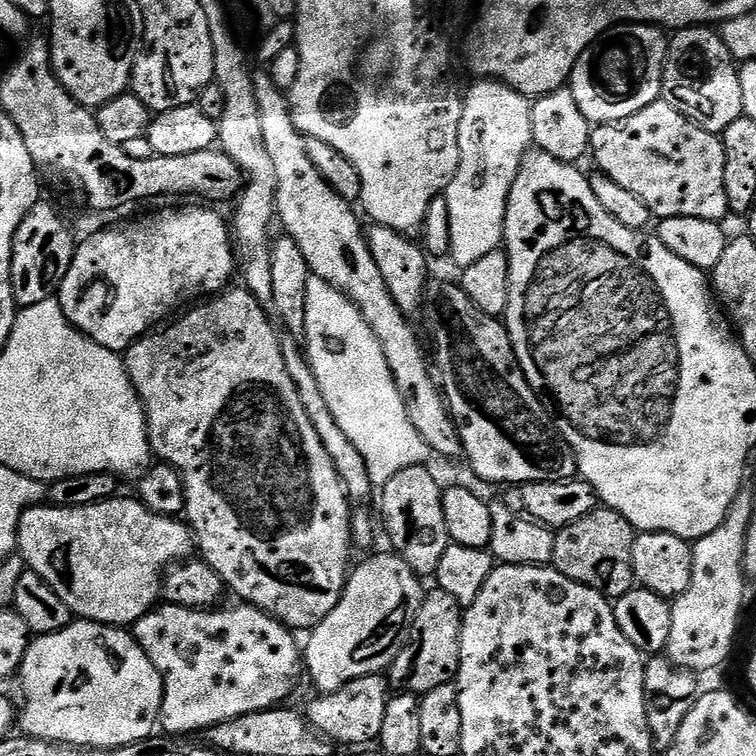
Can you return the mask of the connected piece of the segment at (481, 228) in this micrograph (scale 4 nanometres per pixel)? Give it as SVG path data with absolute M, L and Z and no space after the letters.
M480 78L475 82L464 96L462 122L458 126L458 170L443 194L446 206L450 206L448 256L460 270L474 266L486 254L501 251L510 190L534 144L529 97L499 80Z

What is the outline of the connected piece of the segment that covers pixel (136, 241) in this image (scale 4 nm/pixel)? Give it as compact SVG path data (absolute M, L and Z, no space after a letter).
M200 207L204 208L164 208L117 228L104 228L89 240L81 239L58 293L68 321L98 346L123 354L140 337L149 335L156 326L152 324L170 315L172 308L183 309L201 297L211 298L225 291L233 283L232 272L234 276L238 268L232 234L225 217L223 220L211 212L211 207Z

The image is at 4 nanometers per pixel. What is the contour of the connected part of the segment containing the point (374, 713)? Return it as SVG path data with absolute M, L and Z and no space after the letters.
M379 675L358 678L336 692L317 695L317 700L308 708L308 714L306 712L306 720L325 740L336 746L379 741L382 718L386 718L389 701L389 697L384 696L384 688L385 681Z

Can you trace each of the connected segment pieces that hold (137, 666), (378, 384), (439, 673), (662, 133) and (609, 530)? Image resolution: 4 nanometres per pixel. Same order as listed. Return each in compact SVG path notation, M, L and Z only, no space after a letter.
M77 619L54 634L36 636L29 643L26 654L24 655L24 661L20 663L18 669L19 680L20 692L24 695L24 713L21 716L19 713L18 724L19 727L20 724L24 727L21 728L23 735L33 736L39 740L49 740L55 744L72 744L75 748L121 748L122 746L137 744L140 740L147 740L155 733L152 731L157 731L160 718L160 703L162 702L162 694L164 693L164 683L158 674L158 670L154 670L150 658L146 658L142 646L138 646L138 642L132 637L131 631L114 628L110 624L95 624L92 620Z
M312 278L306 286L303 339L308 340L308 364L318 378L322 398L334 414L334 422L342 426L342 434L362 456L373 485L383 486L399 472L427 465L427 460L433 459L432 447L414 430L414 422L406 414L378 338L374 338L356 305L325 280Z
M432 590L425 595L422 606L414 618L408 643L396 655L396 661L387 669L386 680L404 694L417 698L438 686L453 683L460 665L460 622L462 609L450 594Z
M667 99L654 101L650 106L638 110L638 114L630 114L630 118L595 125L590 156L591 159L596 159L596 164L600 167L597 168L599 175L618 182L622 190L630 190L634 198L646 202L657 221L689 216L720 222L725 219L723 216L729 215L726 180L722 178L722 170L726 166L723 139L717 133L700 128Z
M598 506L586 518L556 532L552 564L564 579L573 580L615 602L634 587L632 547L638 533L631 522L612 508Z

